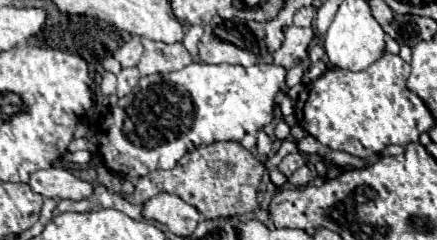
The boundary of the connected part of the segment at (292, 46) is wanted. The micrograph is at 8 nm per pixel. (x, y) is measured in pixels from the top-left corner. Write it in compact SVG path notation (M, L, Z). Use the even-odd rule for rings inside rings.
M290 26L286 30L286 40L284 40L282 48L274 54L274 62L284 66L286 70L290 70L294 64L308 58L308 46L310 46L312 38L314 38L312 28Z

